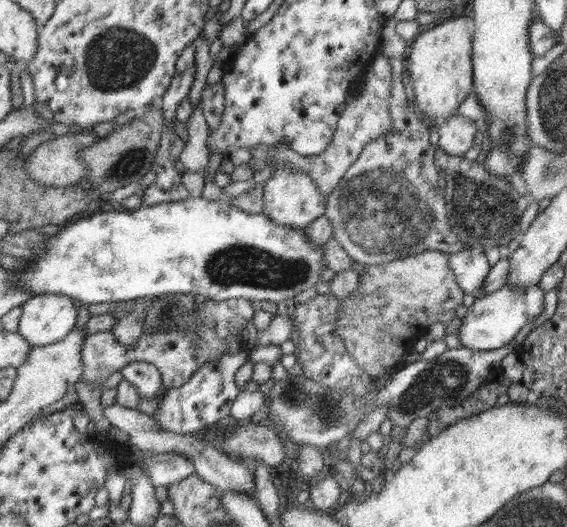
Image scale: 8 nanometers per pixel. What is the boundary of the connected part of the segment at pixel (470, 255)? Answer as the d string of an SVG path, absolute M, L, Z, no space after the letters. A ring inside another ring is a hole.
M467 248L457 254L449 252L447 256L459 288L464 294L471 294L473 298L480 297L485 279L492 267L485 257L485 252Z

